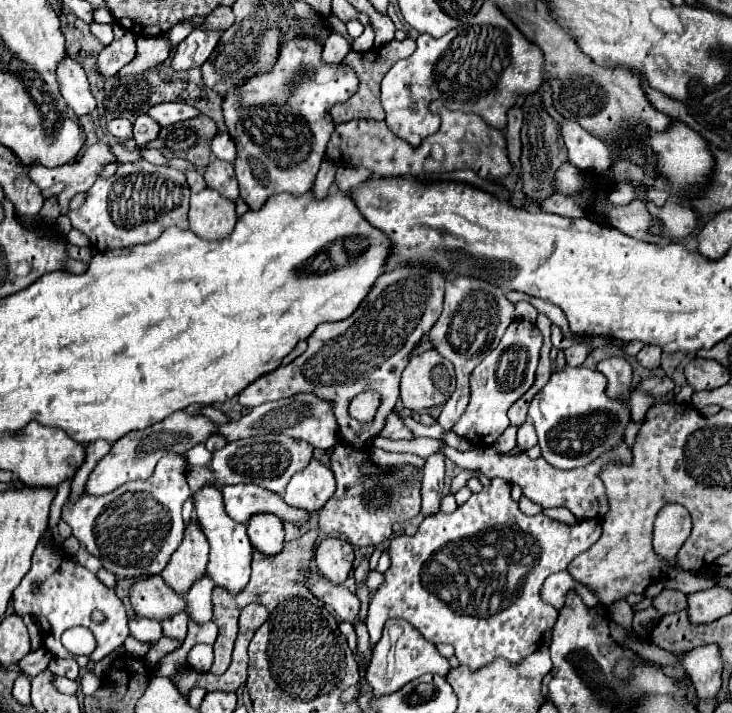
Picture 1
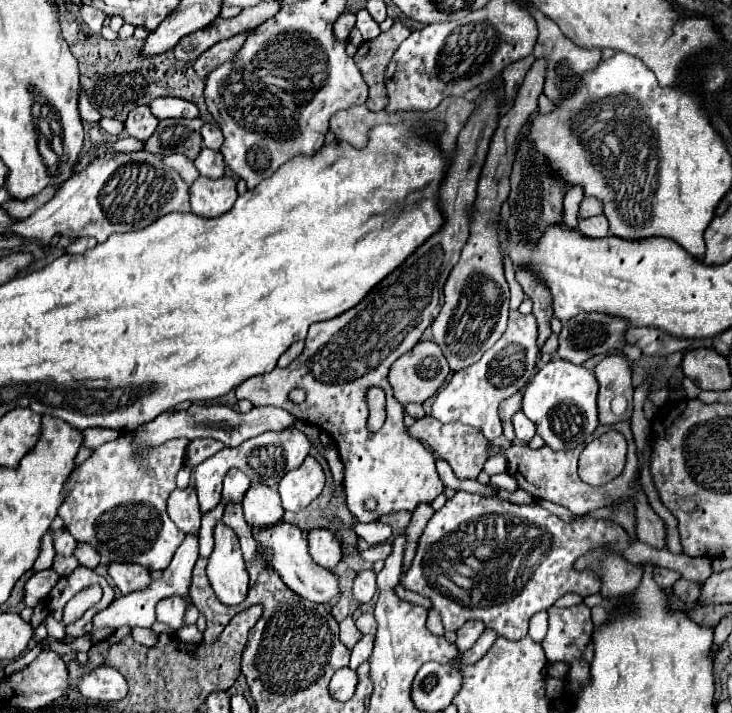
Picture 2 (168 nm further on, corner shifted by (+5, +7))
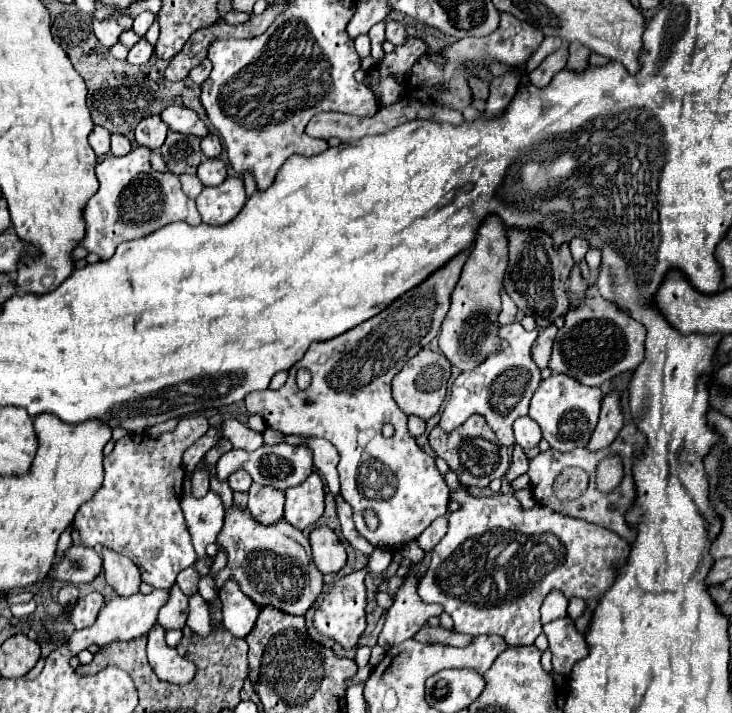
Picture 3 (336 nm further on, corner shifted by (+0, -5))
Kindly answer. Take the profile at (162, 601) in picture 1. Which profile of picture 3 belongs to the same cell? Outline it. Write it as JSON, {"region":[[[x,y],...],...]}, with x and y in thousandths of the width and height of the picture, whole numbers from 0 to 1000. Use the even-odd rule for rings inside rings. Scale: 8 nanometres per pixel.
{"region":[[[139,769],[139,785],[142,785],[142,805],[145,805],[145,816],[156,825],[156,830],[161,836],[180,836],[191,830],[191,819],[194,819],[194,808],[191,808],[191,797],[186,797],[186,791],[180,791],[180,785]]]}

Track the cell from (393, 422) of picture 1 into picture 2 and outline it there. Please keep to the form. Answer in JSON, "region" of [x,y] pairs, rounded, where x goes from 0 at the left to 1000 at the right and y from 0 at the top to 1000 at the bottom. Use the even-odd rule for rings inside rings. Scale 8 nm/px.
{"region":[[[581,583],[575,589],[567,589],[567,595],[559,600],[559,609],[570,617],[575,617],[578,623],[586,623],[586,628],[605,645],[611,645],[619,656],[619,662],[624,665],[624,670],[635,673],[635,670],[652,670],[654,662],[660,659],[660,651],[665,648],[665,628],[668,620],[660,612],[660,606],[654,606],[652,600],[643,600],[638,595],[627,595],[627,592],[616,592],[616,595],[605,595],[600,589],[594,589],[592,583]]]}

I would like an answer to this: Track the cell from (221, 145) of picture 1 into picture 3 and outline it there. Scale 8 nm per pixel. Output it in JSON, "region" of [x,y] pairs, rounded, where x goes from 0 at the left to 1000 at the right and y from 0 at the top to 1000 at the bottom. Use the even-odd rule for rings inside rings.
{"region":[[[284,188],[281,194],[276,194],[276,213],[281,222],[298,222],[303,213],[301,194],[295,188]]]}

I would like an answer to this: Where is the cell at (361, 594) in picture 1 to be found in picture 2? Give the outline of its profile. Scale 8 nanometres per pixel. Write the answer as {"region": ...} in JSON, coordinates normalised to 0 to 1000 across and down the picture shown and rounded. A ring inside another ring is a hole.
{"region":[[[496,860],[485,871],[489,884],[496,889],[512,891],[515,884],[515,874],[510,861]]]}

